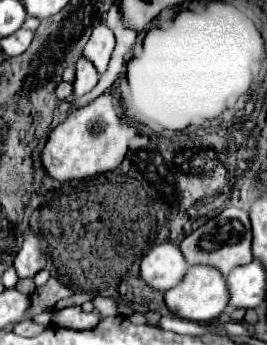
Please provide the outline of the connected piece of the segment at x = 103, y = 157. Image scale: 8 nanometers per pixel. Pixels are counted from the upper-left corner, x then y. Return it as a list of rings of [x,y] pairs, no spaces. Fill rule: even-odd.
[[[101,94],[87,106],[73,110],[65,122],[57,124],[43,150],[41,150],[41,166],[45,172],[59,182],[67,180],[83,180],[95,174],[103,174],[115,170],[125,154],[129,138],[135,136],[135,126],[125,122],[117,110],[117,102],[109,94]]]

